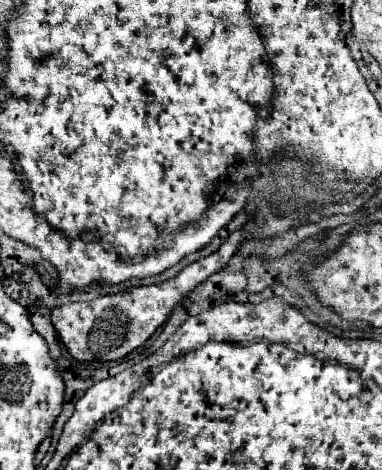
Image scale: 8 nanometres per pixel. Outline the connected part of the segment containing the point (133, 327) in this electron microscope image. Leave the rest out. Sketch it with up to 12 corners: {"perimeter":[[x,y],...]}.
{"perimeter":[[234,235],[174,279],[66,303],[50,319],[80,361],[138,349],[236,253]]}

